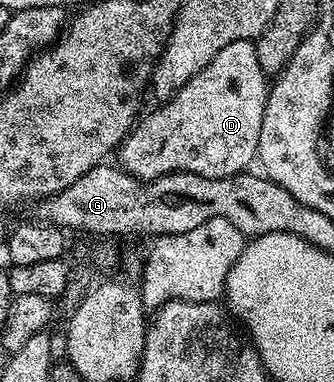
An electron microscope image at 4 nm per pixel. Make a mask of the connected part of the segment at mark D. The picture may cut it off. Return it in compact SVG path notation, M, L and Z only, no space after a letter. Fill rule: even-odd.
M251 40L230 42L230 46L226 46L226 50L218 50L218 54L214 54L214 62L210 62L210 66L206 66L198 74L194 74L194 78L190 78L190 82L186 82L186 86L182 86L168 100L156 106L160 108L154 109L145 120L143 117L133 127L118 149L118 157L120 156L120 161L118 161L119 167L123 171L128 172L129 175L135 176L137 180L154 180L171 172L189 172L190 174L205 176L206 178L226 178L227 176L241 175L245 170L251 169L248 167L254 164L254 161L257 159L258 138L262 134L262 114L266 110L269 87L269 77L262 70L262 66L258 66L258 54L256 53L255 43Z

